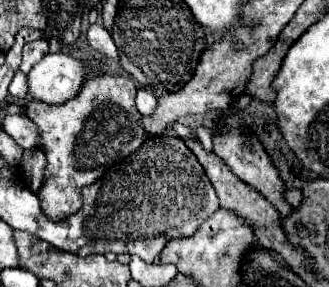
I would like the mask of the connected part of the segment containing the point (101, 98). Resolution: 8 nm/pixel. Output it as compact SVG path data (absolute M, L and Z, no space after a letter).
M97 70L87 76L79 96L71 98L69 102L65 102L61 106L51 106L49 110L43 110L43 104L37 104L37 106L27 104L25 106L25 114L29 116L31 122L35 122L35 126L39 128L39 134L41 134L35 148L39 148L47 158L47 166L43 170L43 184L37 192L37 196L41 200L41 210L47 218L59 222L59 220L67 218L69 214L77 212L83 204L81 188L93 184L97 178L103 176L103 172L107 168L111 168L115 162L127 158L131 152L135 152L145 142L141 114L135 108L135 94L137 94L137 86L135 86L133 78L109 76L109 74Z

